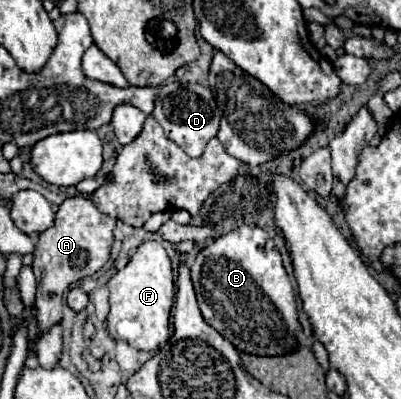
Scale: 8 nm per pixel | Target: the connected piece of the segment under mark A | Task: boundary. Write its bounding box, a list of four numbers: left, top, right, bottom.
[33,196,115,338]

